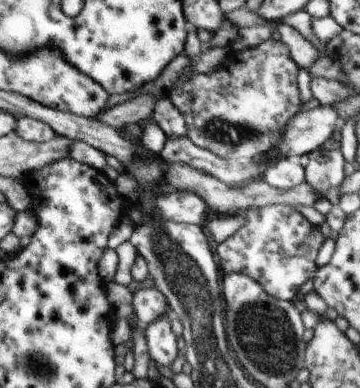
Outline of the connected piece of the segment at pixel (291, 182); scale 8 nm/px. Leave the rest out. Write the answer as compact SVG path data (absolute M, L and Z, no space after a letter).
M283 159L268 165L262 179L275 189L290 190L305 182L305 168L297 160Z

